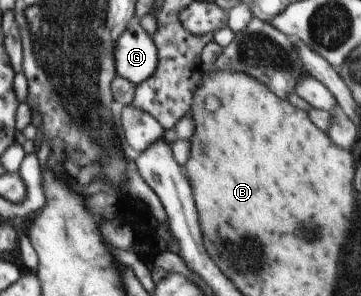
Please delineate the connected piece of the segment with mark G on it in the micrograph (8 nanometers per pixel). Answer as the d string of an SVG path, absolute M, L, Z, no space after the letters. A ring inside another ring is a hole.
M135 17L128 21L123 35L117 41L115 60L117 75L135 85L149 79L157 69L157 46L148 30Z

